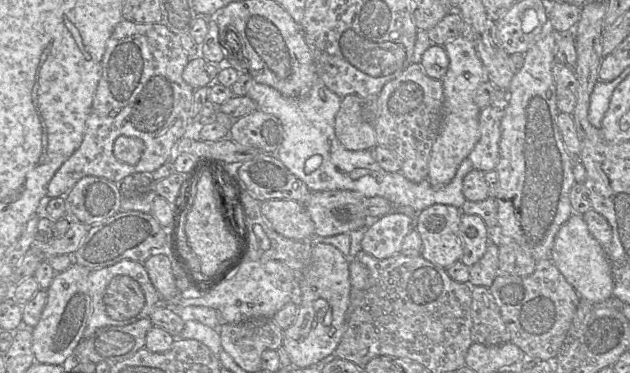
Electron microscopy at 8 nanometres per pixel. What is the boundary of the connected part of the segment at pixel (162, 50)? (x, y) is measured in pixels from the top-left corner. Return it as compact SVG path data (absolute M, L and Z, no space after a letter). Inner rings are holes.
M123 19L114 29L106 44L102 59L102 73L93 98L91 112L85 124L79 148L56 171L47 186L50 198L65 196L85 176L106 178L114 183L133 173L153 173L175 156L175 145L184 137L190 123L190 109L194 89L182 78L190 57L181 46L179 36L162 23L139 24ZM119 136L140 138L145 149L136 165L119 161L114 155L114 142Z

